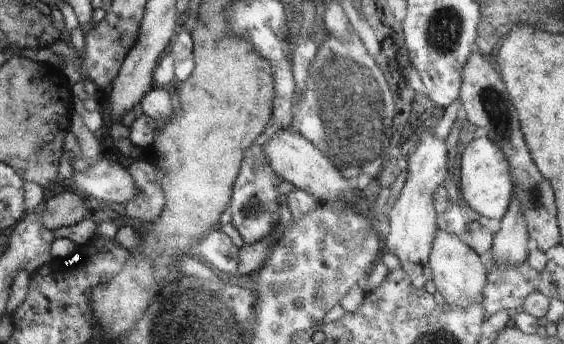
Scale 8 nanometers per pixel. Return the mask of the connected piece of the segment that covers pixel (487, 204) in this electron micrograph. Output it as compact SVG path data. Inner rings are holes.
M482 135L465 146L461 158L461 192L465 202L477 214L500 221L513 201L514 180L507 156L493 141Z

